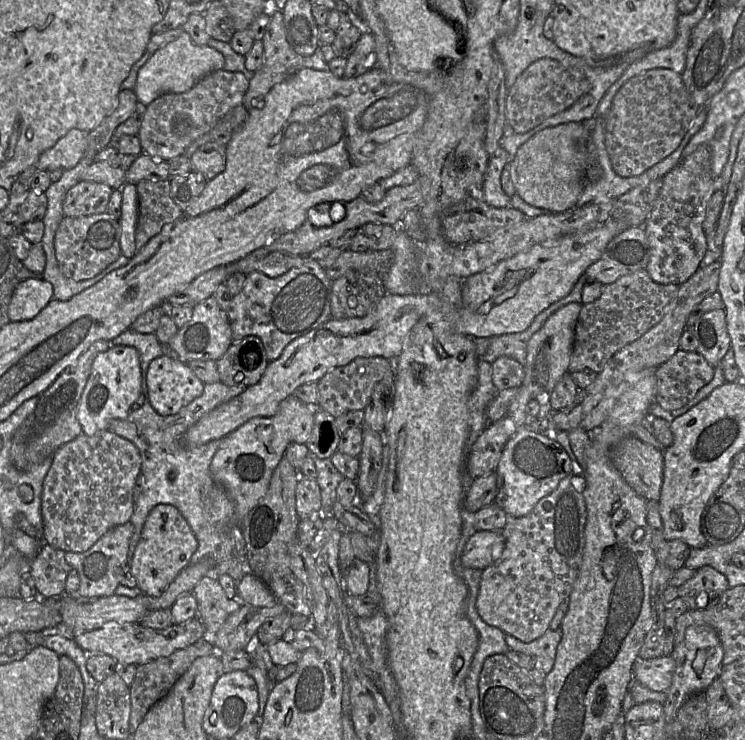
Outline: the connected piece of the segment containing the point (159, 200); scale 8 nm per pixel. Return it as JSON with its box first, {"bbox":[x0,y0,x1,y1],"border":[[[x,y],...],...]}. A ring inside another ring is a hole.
{"bbox":[135,180,183,250],"border":[[[142,180],[136,184],[138,220],[135,247],[141,250],[162,228],[182,216],[183,210],[171,197],[170,180]]]}

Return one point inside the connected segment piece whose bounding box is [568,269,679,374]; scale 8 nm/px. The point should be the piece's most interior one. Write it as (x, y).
(627, 308)

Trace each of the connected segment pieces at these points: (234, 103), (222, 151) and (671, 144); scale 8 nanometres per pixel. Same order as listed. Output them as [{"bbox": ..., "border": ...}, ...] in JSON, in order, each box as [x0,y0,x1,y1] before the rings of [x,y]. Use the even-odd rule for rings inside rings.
[{"bbox":[137,69,249,160],"border":[[[225,69],[209,73],[189,91],[166,93],[146,106],[137,134],[142,151],[156,160],[171,160],[184,155],[186,149],[199,137],[209,133],[227,113],[243,104],[249,79],[241,72]]]},{"bbox":[190,142,226,180],"border":[[[208,142],[198,148],[190,158],[192,170],[211,180],[226,168],[226,145]]]},{"bbox":[605,69,701,177],"border":[[[651,69],[628,80],[614,96],[605,116],[605,146],[613,170],[621,177],[633,177],[667,157],[679,146],[700,110],[701,107],[687,91],[681,74],[670,69]]]}]

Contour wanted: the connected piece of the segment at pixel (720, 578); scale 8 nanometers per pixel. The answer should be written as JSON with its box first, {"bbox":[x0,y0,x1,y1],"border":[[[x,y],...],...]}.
{"bbox":[677,566,728,610],"border":[[[703,566],[689,580],[678,586],[677,591],[688,608],[695,610],[706,608],[728,588],[728,580],[724,574],[711,566]]]}

